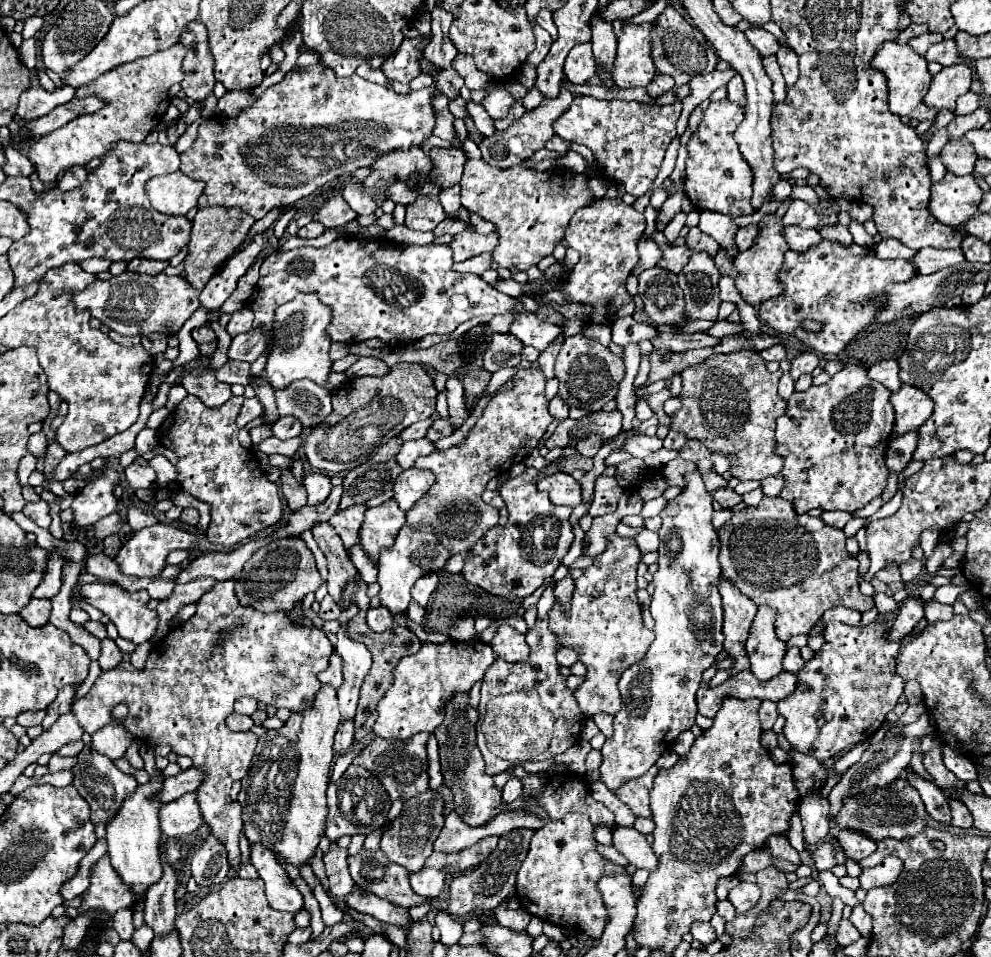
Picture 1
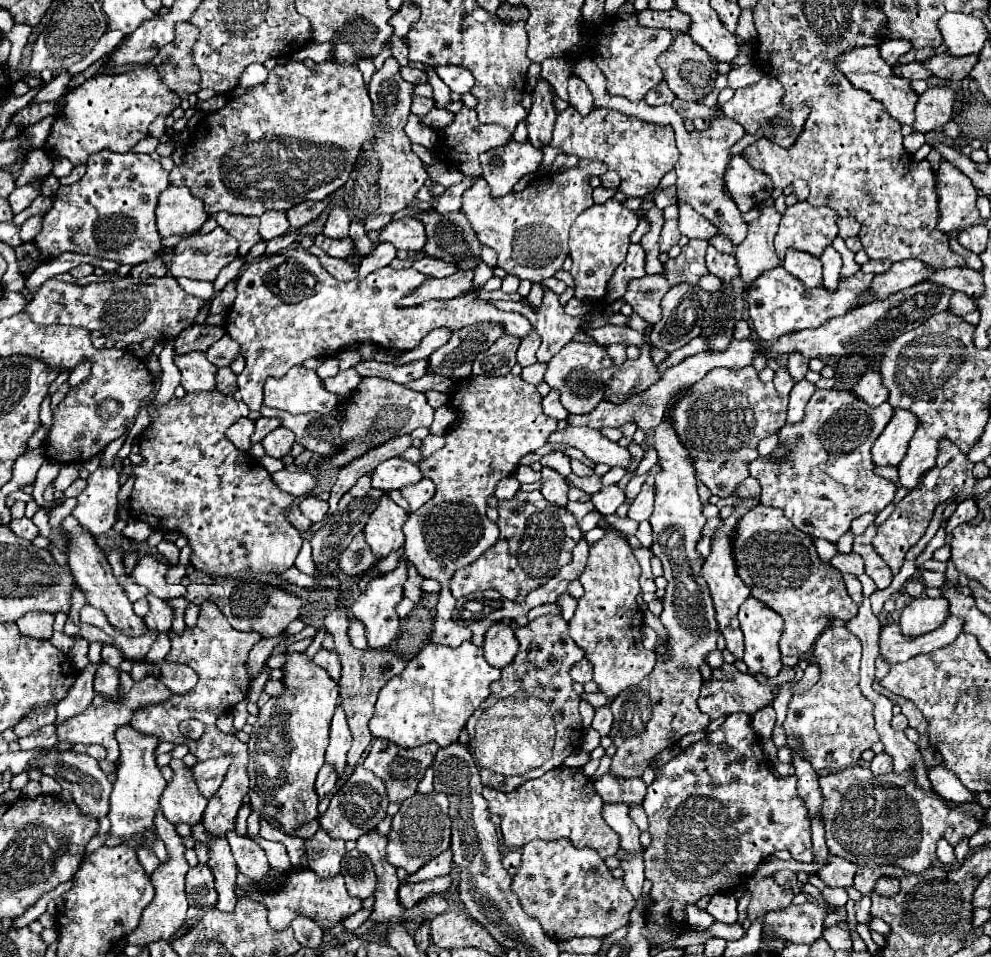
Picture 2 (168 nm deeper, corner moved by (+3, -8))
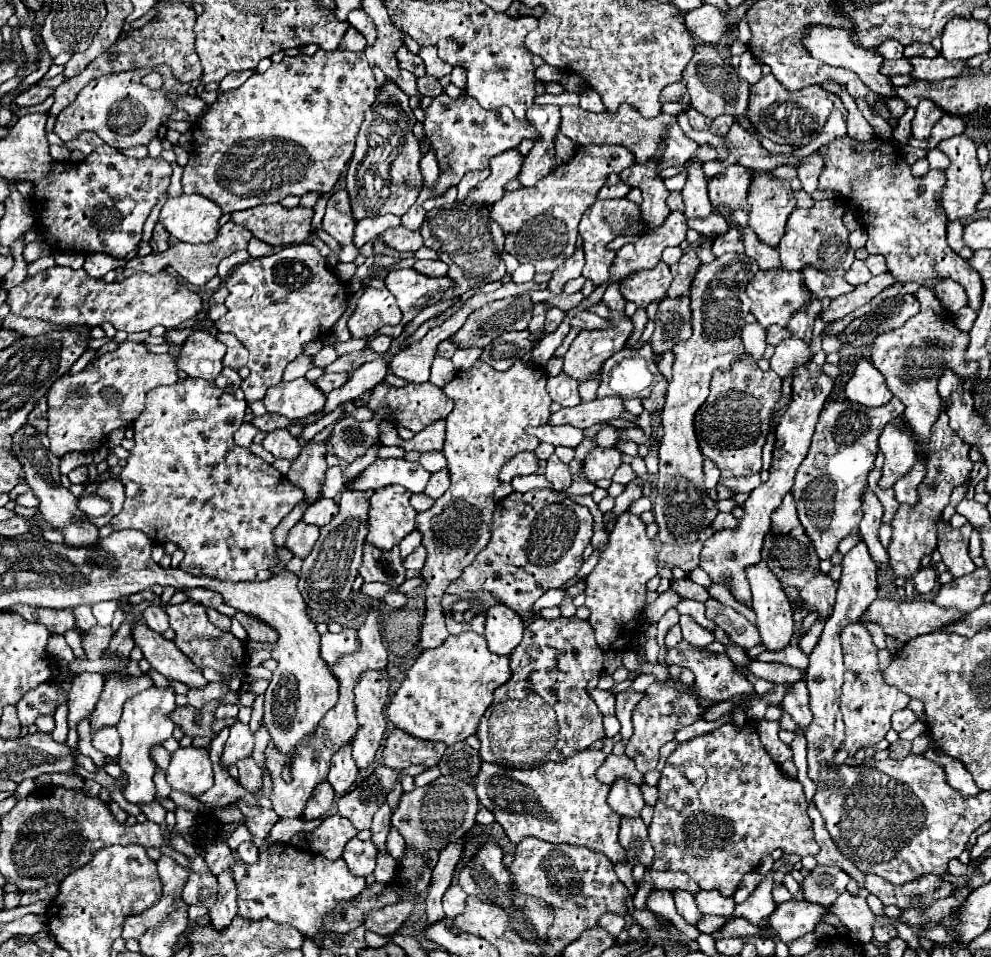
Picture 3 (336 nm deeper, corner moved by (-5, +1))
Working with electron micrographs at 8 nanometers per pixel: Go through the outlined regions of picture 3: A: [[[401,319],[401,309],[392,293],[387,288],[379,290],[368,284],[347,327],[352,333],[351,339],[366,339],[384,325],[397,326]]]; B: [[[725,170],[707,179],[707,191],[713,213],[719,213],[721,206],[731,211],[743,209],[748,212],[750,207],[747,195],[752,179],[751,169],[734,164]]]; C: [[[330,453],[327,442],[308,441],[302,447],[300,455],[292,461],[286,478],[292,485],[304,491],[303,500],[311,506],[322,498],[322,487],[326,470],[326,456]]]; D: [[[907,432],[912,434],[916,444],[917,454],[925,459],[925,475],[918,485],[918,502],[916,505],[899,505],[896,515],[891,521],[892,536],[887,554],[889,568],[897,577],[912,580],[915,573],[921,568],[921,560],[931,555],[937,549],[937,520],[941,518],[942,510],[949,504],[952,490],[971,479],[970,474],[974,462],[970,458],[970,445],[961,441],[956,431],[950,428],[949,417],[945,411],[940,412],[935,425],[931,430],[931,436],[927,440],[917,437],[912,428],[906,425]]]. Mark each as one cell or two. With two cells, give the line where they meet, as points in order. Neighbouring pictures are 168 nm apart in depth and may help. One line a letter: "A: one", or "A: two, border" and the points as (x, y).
A: one
B: one
C: one
D: one

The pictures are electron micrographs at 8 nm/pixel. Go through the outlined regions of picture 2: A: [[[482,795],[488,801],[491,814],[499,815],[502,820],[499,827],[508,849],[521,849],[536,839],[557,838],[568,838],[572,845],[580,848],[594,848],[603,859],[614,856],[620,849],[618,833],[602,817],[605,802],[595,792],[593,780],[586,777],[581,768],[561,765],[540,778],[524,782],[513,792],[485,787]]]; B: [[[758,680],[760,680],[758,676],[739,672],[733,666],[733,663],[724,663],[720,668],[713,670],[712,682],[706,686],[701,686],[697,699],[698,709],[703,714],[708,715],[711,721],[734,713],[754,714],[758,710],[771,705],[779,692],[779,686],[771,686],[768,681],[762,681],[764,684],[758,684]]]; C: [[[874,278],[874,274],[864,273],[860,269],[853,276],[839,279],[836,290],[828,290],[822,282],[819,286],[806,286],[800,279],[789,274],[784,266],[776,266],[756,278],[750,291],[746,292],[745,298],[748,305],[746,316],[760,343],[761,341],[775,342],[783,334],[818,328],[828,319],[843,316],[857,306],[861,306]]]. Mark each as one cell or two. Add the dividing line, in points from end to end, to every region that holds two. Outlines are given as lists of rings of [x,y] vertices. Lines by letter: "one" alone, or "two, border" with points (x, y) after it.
A: one
B: one
C: one

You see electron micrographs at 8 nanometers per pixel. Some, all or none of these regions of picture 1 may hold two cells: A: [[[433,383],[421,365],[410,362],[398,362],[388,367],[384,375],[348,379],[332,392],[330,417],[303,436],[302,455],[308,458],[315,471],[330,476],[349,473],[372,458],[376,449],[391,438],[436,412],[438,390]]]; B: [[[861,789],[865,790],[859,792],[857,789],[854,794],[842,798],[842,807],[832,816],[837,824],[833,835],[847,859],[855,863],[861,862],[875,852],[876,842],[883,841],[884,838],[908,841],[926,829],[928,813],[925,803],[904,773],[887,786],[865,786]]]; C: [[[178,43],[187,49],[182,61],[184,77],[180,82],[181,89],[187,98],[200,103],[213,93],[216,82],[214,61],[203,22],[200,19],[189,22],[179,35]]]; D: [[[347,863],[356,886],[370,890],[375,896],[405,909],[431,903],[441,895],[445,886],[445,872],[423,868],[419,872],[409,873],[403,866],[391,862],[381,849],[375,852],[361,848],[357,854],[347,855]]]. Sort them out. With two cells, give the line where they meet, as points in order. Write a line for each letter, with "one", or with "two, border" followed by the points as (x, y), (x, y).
A: one
B: two, border (837, 828), (847, 828), (854, 832), (862, 833), (875, 842)
C: one
D: two, border (410, 873), (408, 877), (410, 887), (420, 896), (432, 900)

